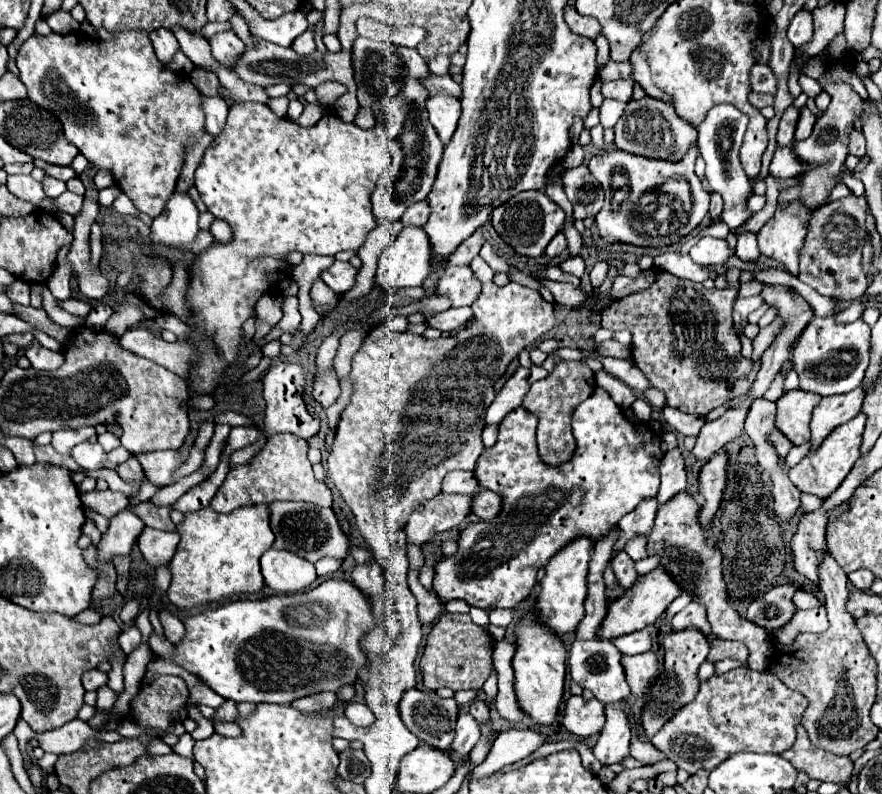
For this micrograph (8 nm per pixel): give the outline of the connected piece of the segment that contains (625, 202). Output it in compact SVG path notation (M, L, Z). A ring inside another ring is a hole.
M692 144L690 150L686 152L686 156L678 162L672 160L654 160L654 158L646 158L646 156L634 156L630 152L622 152L622 150L612 150L612 152L600 152L596 156L592 156L592 160L588 162L588 168L592 172L594 178L598 178L600 186L606 192L606 200L602 210L596 216L596 226L600 236L604 236L608 242L626 242L626 244L636 244L636 246L654 246L654 240L650 240L650 236L646 236L646 232L642 232L642 220L638 220L638 212L634 212L634 222L630 218L632 214L632 204L634 208L638 208L638 200L642 192L650 192L650 188L658 188L658 184L662 184L662 180L666 180L666 176L676 178L680 174L684 174L690 182L690 190L692 190L692 198L694 198L693 208L688 216L686 226L686 234L689 234L702 222L702 218L708 214L708 206L710 206L710 194L702 188L700 178L694 172L694 162L698 158L698 146Z

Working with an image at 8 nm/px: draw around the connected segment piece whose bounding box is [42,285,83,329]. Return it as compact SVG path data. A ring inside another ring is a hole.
M46 285L42 289L42 297L42 308L55 323L70 329L83 325L83 318L69 314L58 305L58 300L51 294Z

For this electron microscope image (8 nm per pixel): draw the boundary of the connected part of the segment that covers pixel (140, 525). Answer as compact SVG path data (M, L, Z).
M128 510L118 512L116 518L110 520L110 528L98 544L100 560L112 560L112 556L116 554L130 554L142 530L144 530L144 522L136 514Z

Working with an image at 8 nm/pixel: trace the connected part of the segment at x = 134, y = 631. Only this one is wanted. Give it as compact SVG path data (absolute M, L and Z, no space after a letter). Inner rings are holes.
M132 624L132 626L128 626L128 628L118 636L118 642L120 642L122 650L124 650L126 654L130 654L130 652L142 642L142 634L140 634L140 630Z

